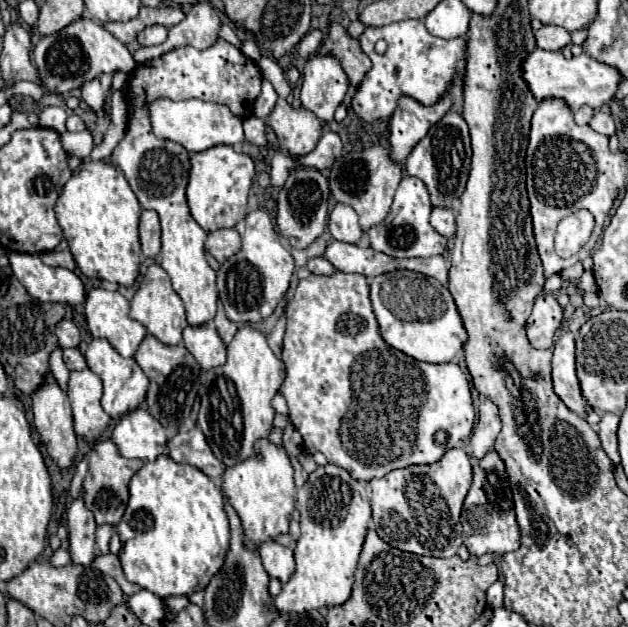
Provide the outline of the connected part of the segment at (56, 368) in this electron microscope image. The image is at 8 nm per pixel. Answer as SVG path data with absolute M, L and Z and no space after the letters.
M55 349L55 351L51 353L49 363L51 363L51 373L53 373L53 377L55 377L57 385L59 385L63 391L67 391L67 383L69 383L69 371L67 371L67 367L65 367L63 359L61 359L61 349Z

